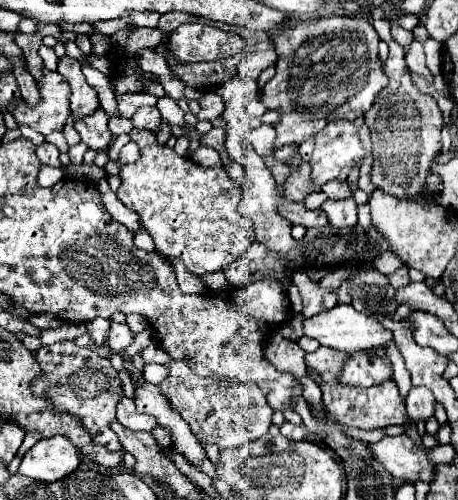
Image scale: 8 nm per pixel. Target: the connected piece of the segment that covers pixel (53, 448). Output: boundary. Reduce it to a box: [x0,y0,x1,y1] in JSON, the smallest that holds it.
[20,436,80,482]

